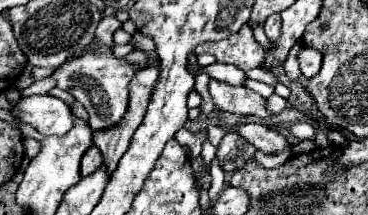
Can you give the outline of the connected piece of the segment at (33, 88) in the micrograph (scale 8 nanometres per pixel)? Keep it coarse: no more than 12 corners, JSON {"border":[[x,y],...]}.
{"border":[[44,77],[22,91],[22,95],[46,93],[50,89],[50,77]]}

